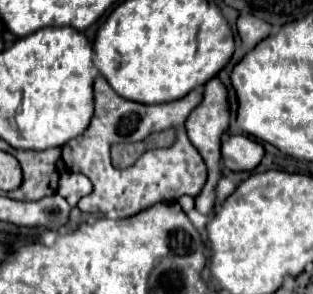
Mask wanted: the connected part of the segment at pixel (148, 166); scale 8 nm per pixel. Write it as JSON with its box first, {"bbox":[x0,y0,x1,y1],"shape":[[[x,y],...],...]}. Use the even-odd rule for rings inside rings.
{"bbox":[63,75,207,219],"shape":[[[97,75],[95,79],[95,115],[89,125],[89,129],[81,135],[63,145],[63,161],[69,171],[85,173],[93,183],[93,193],[83,197],[77,207],[85,213],[109,213],[115,211],[119,219],[137,215],[139,211],[161,203],[161,201],[177,201],[181,195],[197,197],[207,181],[207,165],[199,151],[193,147],[193,143],[187,137],[185,121],[189,113],[201,103],[203,89],[195,89],[183,99],[177,99],[173,103],[161,103],[161,105],[143,105],[129,99],[123,99],[113,91],[113,87],[107,83],[103,75]],[[163,123],[173,123],[177,129],[177,139],[169,149],[155,149],[143,153],[135,165],[127,169],[115,169],[111,165],[109,149],[113,143],[125,143],[125,141],[137,141],[141,139],[141,129],[145,135],[163,131]]]}

